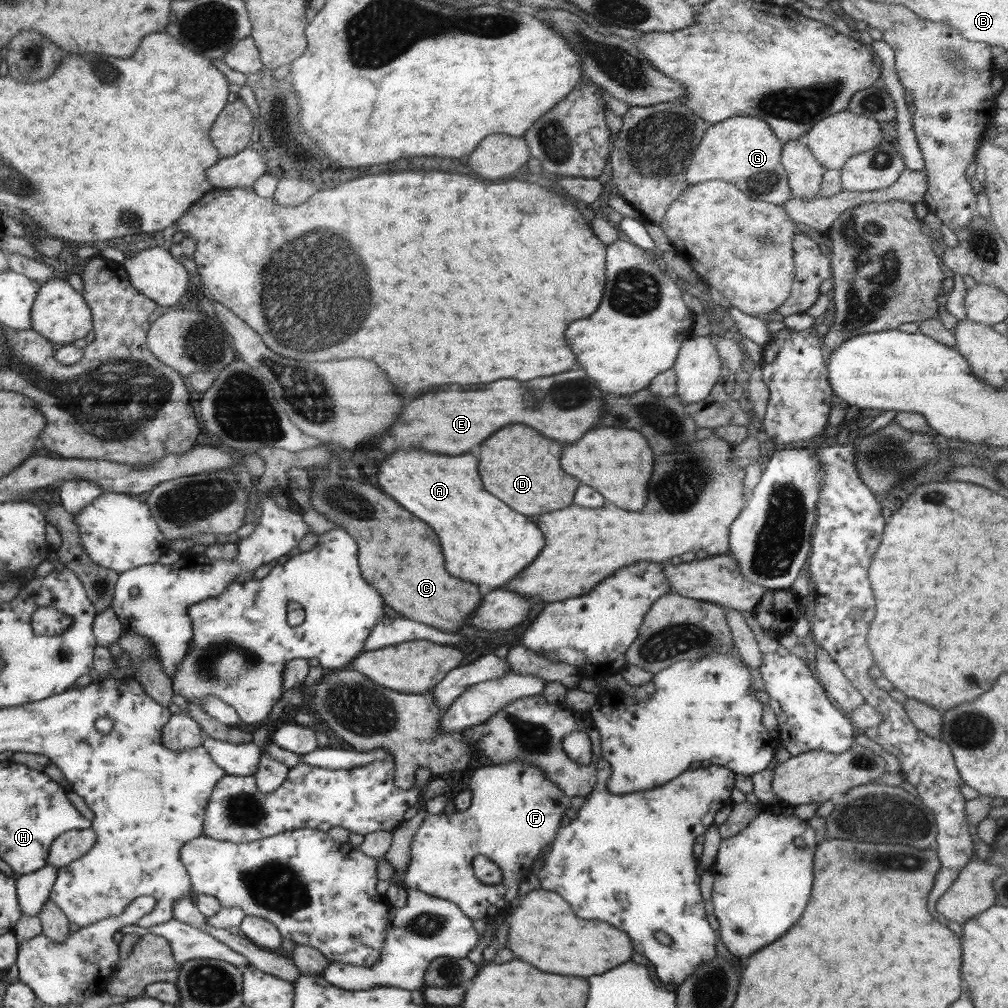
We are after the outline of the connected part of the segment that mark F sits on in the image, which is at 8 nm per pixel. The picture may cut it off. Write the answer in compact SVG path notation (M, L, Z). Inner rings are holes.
M522 762L479 766L472 772L469 788L472 796L468 809L456 812L446 820L438 820L438 816L434 814L428 814L424 818L412 839L411 858L401 887L406 891L418 890L436 898L455 902L472 922L476 922L486 917L490 920L497 919L501 914L508 913L510 903L518 896L520 883L531 871L532 862L545 852L544 848L548 844L552 844L560 824L566 821L562 820L566 810L571 807L569 797L556 788L556 784L552 784L542 770ZM478 855L489 858L500 867L500 884L482 884L480 880L476 880L472 861Z

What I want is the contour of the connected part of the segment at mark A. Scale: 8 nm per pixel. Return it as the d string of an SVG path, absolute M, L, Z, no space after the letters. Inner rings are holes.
M416 448L396 450L377 466L379 486L396 502L400 502L404 508L408 508L412 514L416 514L420 520L432 526L432 530L440 536L440 546L446 558L446 570L450 574L490 588L500 588L504 582L514 578L520 570L524 570L524 567L540 554L540 550L546 544L542 532L536 528L534 522L530 522L524 514L516 514L512 508L508 508L504 502L500 502L496 496L488 494L482 488L476 466L478 466L478 458L472 454L442 456L442 454L424 452Z

